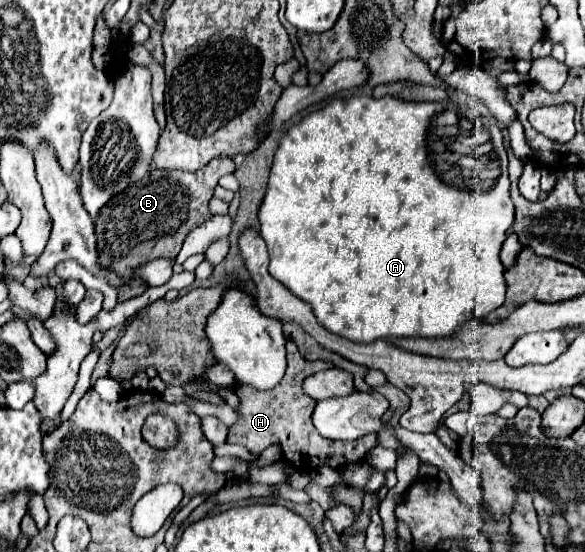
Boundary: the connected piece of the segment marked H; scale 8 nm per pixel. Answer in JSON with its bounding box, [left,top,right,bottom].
[228,341,364,469]

